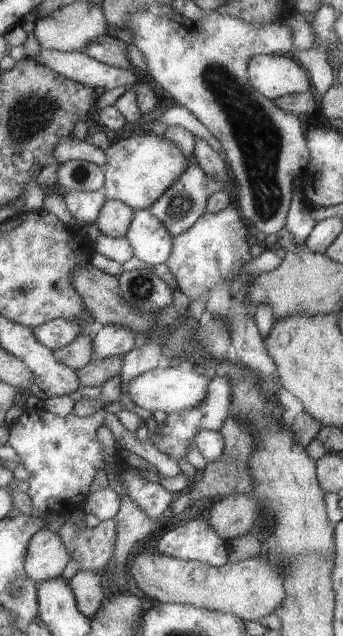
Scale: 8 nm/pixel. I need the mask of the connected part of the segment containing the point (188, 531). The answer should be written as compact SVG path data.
M204 516L165 532L157 542L156 550L164 555L214 567L229 562L228 542L211 528Z

